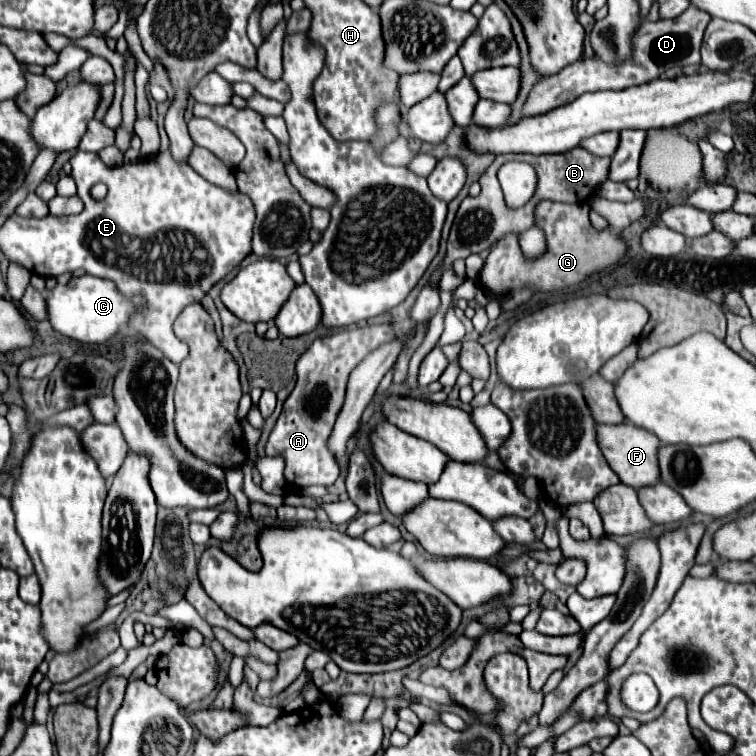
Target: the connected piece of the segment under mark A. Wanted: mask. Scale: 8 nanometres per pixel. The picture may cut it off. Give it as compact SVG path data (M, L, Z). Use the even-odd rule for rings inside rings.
M370 325L342 331L336 335L316 339L296 363L296 387L284 403L284 409L268 437L265 454L269 457L282 455L285 460L284 478L288 485L304 489L308 485L330 487L338 475L340 467L326 449L326 439L332 433L334 421L344 405L346 383L350 371L374 349L396 339L392 325Z

